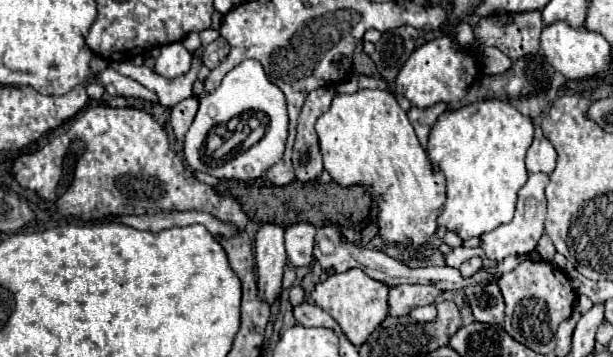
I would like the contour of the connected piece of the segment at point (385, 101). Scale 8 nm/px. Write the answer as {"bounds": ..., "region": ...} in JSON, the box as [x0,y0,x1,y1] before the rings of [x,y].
{"bounds":[316,89,446,247],"region":[[[358,89],[352,95],[336,93],[330,109],[318,117],[316,133],[324,157],[324,169],[340,185],[368,185],[380,209],[380,237],[386,243],[420,247],[436,233],[436,217],[446,201],[444,175],[432,171],[432,163],[416,139],[408,115],[386,89]]]}

